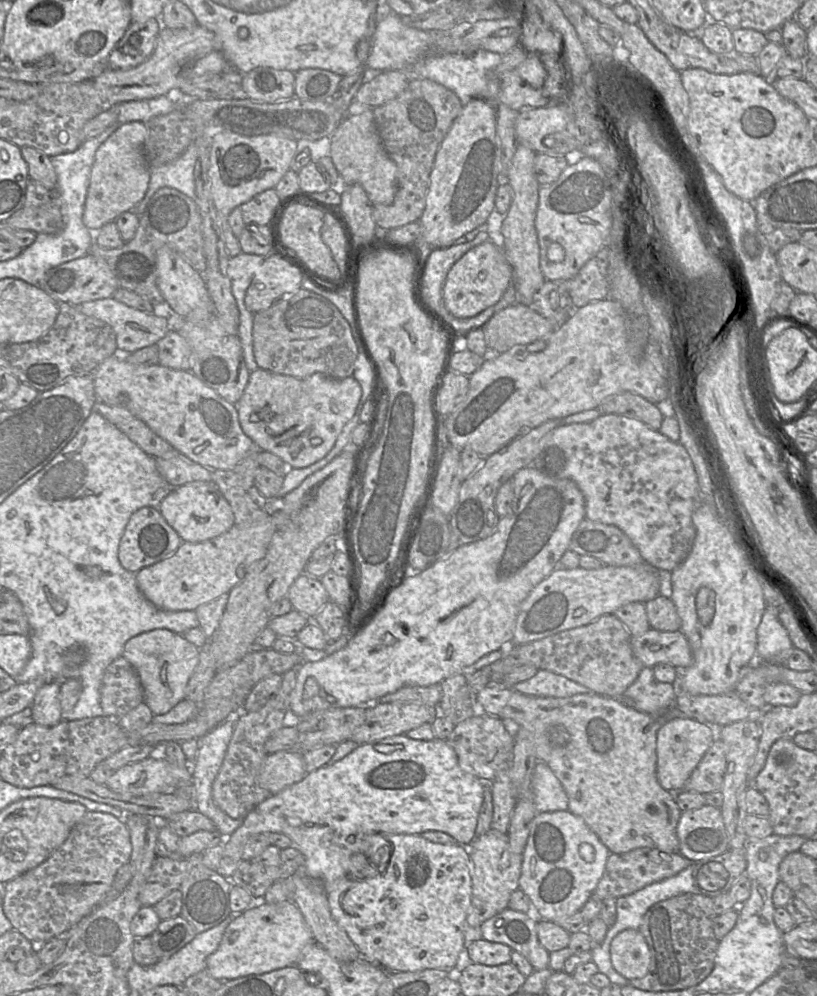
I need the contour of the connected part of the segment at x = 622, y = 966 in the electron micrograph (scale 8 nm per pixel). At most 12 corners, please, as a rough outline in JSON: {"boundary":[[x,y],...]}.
{"boundary":[[638,929],[618,933],[610,946],[614,969],[644,977],[651,952]]}

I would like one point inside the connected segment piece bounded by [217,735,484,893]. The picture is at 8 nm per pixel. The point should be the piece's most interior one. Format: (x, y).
(398, 785)

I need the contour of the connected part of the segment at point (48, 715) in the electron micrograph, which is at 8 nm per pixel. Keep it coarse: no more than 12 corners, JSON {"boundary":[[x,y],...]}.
{"boundary":[[61,682],[42,686],[31,704],[33,723],[62,720]]}

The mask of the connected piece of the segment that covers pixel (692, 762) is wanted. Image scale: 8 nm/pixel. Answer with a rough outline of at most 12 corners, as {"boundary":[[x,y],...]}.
{"boundary":[[686,716],[663,721],[656,737],[661,787],[682,790],[716,739]]}

